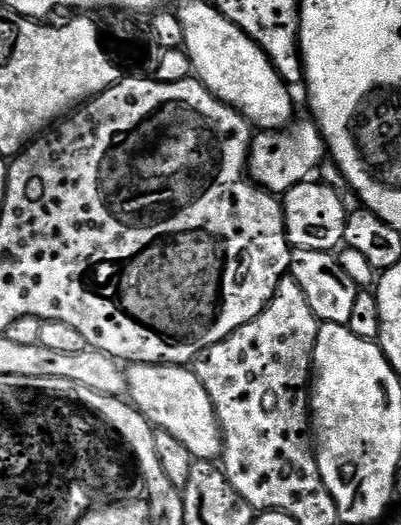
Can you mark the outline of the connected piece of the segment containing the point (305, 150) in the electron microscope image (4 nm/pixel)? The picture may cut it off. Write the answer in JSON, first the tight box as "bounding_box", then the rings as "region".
{"bounding_box":[247,119,328,194],"region":[[[296,119],[277,132],[256,131],[247,149],[247,170],[250,179],[272,194],[288,192],[293,186],[312,179],[315,167],[328,155],[327,144],[314,119]]]}

